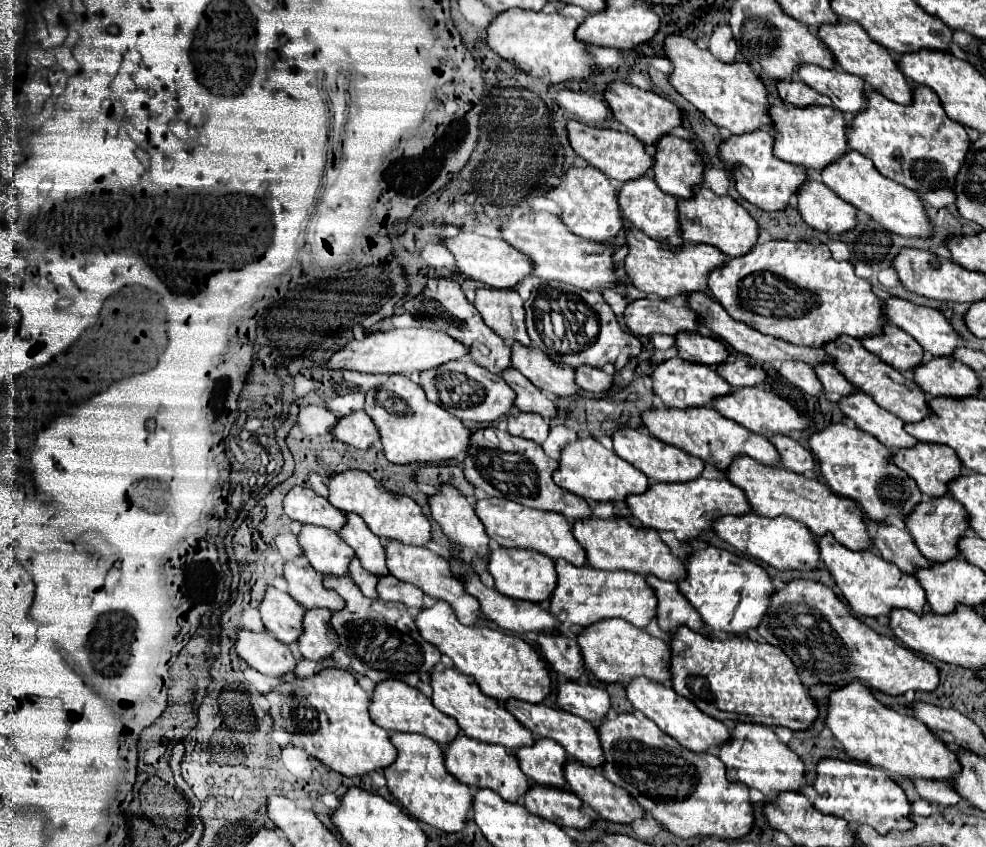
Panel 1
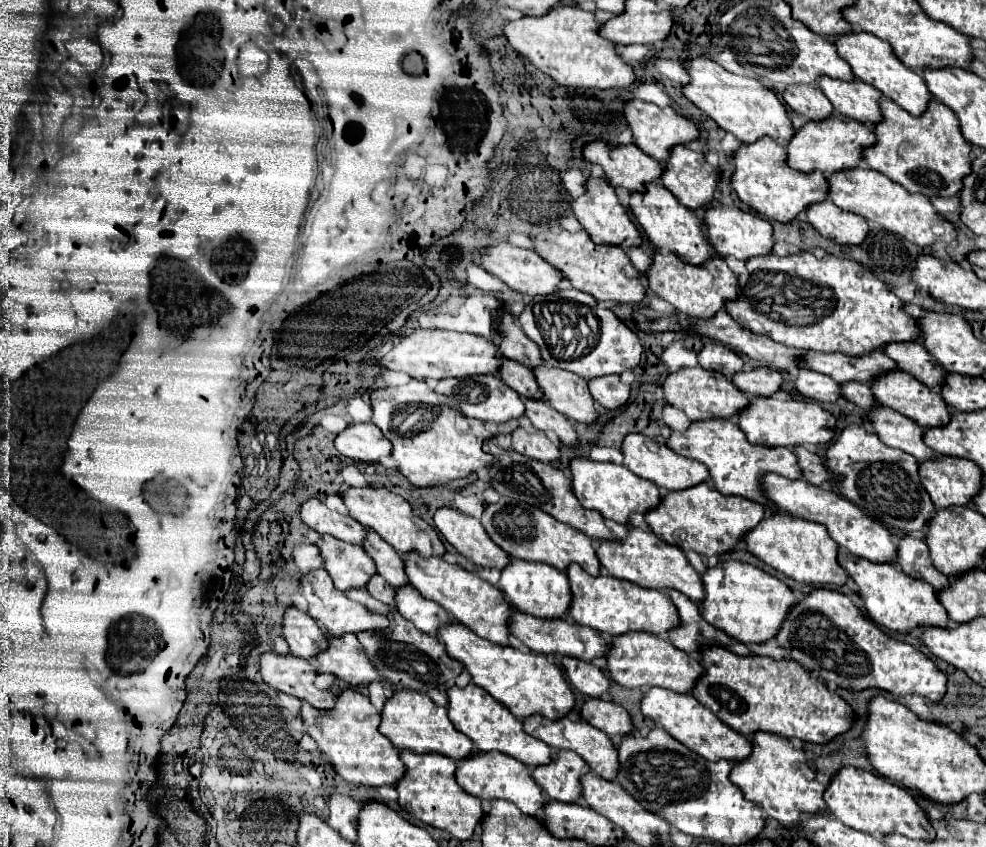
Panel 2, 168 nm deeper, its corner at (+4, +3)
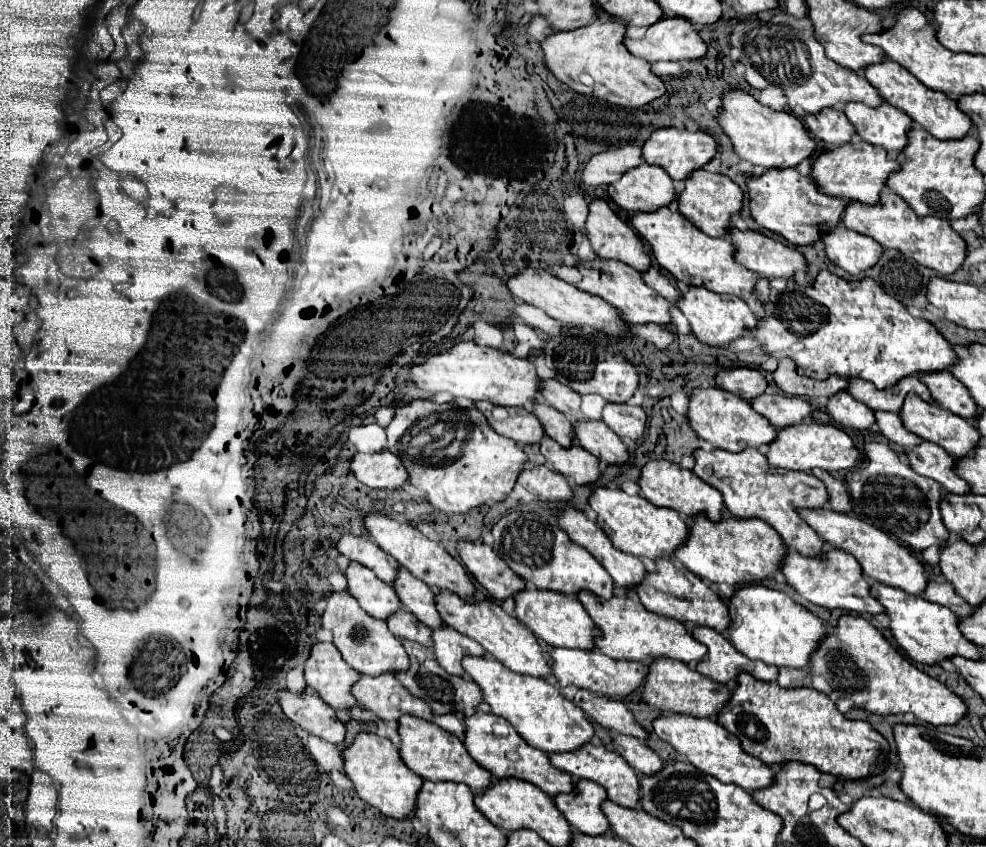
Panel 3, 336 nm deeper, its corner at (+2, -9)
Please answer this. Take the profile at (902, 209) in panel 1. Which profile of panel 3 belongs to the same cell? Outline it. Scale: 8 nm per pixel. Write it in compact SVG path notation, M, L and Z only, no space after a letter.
M883 191L879 205L867 207L851 201L843 213L843 225L851 231L867 235L887 249L901 251L905 257L915 259L923 267L937 271L941 277L949 277L961 269L967 257L967 243L951 229L949 221L939 217L917 217L915 211L893 191Z

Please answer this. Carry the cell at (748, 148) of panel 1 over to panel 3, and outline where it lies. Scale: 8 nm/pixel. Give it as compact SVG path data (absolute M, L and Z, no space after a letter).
M769 169L761 177L751 177L747 187L753 219L793 245L813 245L821 241L821 233L827 233L839 225L849 203L847 199L821 193L811 177L799 175L795 169Z

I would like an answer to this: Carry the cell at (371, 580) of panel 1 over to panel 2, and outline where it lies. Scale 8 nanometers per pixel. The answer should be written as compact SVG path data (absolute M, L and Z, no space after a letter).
M379 575L371 577L371 583L367 583L367 591L375 599L379 599L379 601L383 601L387 605L393 605L393 593L395 593L395 589L385 579L381 579Z

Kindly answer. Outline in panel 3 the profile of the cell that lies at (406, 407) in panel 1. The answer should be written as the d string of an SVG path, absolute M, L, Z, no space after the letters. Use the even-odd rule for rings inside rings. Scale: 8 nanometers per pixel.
M419 399L397 407L395 419L387 427L387 439L389 451L405 463L409 483L425 491L429 503L445 513L467 513L475 507L493 505L507 499L521 469L529 463L523 449L515 441L497 435L483 415L441 405L431 399ZM459 423L465 423L469 435L461 447L461 455L447 461L445 447L455 441L453 433Z

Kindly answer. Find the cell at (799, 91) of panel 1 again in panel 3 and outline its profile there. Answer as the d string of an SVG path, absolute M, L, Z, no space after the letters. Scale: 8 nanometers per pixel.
M827 109L821 115L809 115L805 117L805 125L815 135L815 139L835 147L849 143L853 135L857 135L847 115L837 109Z

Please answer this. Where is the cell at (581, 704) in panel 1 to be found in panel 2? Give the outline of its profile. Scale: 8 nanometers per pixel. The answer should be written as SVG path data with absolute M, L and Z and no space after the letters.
M587 699L581 707L581 719L601 729L609 737L625 735L633 729L629 713L621 705L607 699Z

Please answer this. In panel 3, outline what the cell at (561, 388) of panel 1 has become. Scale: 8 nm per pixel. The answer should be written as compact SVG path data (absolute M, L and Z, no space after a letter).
M601 419L577 423L573 427L579 445L597 459L603 459L609 465L625 465L629 461L631 453L625 443Z

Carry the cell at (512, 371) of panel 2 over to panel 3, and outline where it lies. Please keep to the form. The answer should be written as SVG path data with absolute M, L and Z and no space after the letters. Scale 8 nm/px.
M535 403L533 413L543 423L547 435L551 439L555 439L561 447L571 447L577 441L575 429L571 427L569 419L565 415L559 415L557 411L553 411L553 407L549 407L545 403Z

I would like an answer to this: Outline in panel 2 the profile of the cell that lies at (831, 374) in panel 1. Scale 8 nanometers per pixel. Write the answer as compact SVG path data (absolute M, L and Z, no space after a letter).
M847 381L847 383L839 383L839 387L841 387L841 391L843 391L843 397L845 397L849 403L853 403L853 405L865 409L865 411L871 409L873 405L877 405L877 401L873 399L873 395L871 395L871 391L869 391L869 387L867 387L865 383Z

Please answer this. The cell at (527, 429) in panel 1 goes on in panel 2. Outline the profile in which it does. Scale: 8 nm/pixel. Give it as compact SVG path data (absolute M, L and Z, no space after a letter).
M517 427L511 433L511 443L515 451L529 455L533 459L539 459L539 461L557 461L559 459L557 445L551 443L543 431L527 431L523 427Z

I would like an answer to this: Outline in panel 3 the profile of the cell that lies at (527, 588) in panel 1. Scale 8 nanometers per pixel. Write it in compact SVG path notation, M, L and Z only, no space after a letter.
M525 589L515 595L517 603L517 617L519 621L529 627L541 641L545 641L551 647L565 647L565 649L583 649L593 651L595 639L601 637L601 631L595 627L589 613L583 609L583 605L577 601L577 597L569 597L563 593L553 591L537 591L537 589Z

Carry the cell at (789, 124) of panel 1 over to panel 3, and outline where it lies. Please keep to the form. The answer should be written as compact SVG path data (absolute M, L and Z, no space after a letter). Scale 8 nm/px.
M859 141L859 143L845 143L843 147L839 147L835 151L819 153L813 159L813 181L827 195L853 199L853 201L859 201L865 205L875 205L875 203L879 203L881 191L887 187L889 175L899 169L901 169L901 165L897 163L895 155L891 155L889 151L885 151L881 147Z

